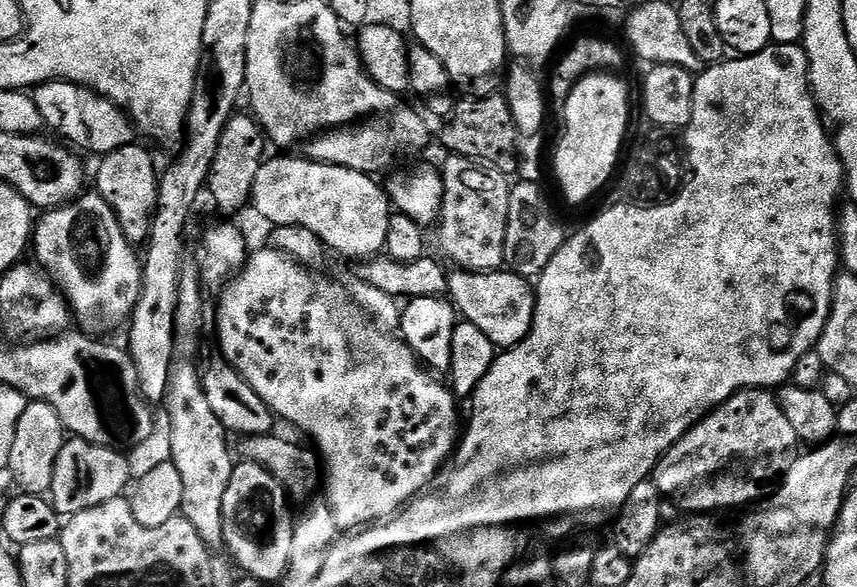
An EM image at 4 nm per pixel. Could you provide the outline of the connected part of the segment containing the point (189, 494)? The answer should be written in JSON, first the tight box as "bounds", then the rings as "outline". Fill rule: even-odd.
{"bounds":[162,267,234,550],"outline":[[[185,267],[180,274],[180,289],[176,306],[176,351],[172,357],[172,365],[168,371],[168,385],[164,391],[162,407],[168,415],[166,433],[172,447],[171,463],[178,466],[178,474],[182,474],[182,506],[179,515],[186,519],[198,530],[198,538],[207,544],[209,549],[216,550],[224,544],[224,519],[222,518],[222,498],[226,498],[226,486],[230,482],[230,474],[234,467],[232,452],[228,449],[229,433],[224,424],[210,410],[210,398],[206,398],[206,390],[202,379],[201,365],[196,365],[196,339],[204,328],[204,291],[202,277],[195,267]]]}

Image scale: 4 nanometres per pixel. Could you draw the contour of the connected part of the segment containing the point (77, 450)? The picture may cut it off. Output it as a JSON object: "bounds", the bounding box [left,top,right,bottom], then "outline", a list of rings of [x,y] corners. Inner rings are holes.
{"bounds":[50,438,130,518],"outline":[[[79,438],[65,439],[54,466],[54,482],[50,499],[61,517],[67,518],[90,506],[112,500],[121,495],[130,483],[129,461],[119,456],[112,446],[92,444]]]}

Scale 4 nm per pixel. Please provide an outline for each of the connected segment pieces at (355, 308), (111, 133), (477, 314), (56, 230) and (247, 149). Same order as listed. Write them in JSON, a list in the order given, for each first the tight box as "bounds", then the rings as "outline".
[{"bounds":[216,246,462,530],"outline":[[[275,246],[260,248],[251,253],[245,260],[243,268],[227,281],[223,289],[224,301],[216,312],[216,328],[220,331],[220,352],[225,361],[237,368],[254,386],[254,394],[266,402],[277,417],[289,420],[296,428],[301,428],[308,436],[316,439],[315,447],[326,465],[326,492],[327,501],[332,505],[332,513],[336,515],[336,526],[340,530],[359,530],[377,522],[383,522],[396,515],[409,502],[416,499],[425,491],[424,488],[432,479],[441,475],[442,469],[449,463],[450,457],[456,451],[458,433],[462,428],[460,416],[456,413],[458,397],[443,379],[437,378],[414,354],[410,345],[405,344],[399,335],[387,336],[385,329],[368,312],[356,303],[353,293],[348,292],[340,284],[327,280],[324,276],[312,276],[313,269],[287,256]]]},{"bounds":[31,80,137,158],"outline":[[[47,80],[36,85],[31,98],[37,104],[45,125],[49,129],[52,127],[61,141],[81,153],[93,152],[93,157],[99,158],[137,139],[137,129],[128,113],[83,84],[74,84],[70,80]]]},{"bounds":[448,269,535,350],"outline":[[[453,269],[448,275],[448,294],[463,319],[480,328],[496,348],[507,350],[520,344],[532,328],[535,289],[525,277],[510,270],[472,272]]]},{"bounds":[30,190,144,325],"outline":[[[92,190],[77,196],[70,204],[62,204],[59,208],[45,211],[41,216],[44,217],[35,221],[30,241],[34,252],[36,248],[34,260],[55,280],[75,319],[77,316],[84,324],[123,325],[131,317],[136,299],[140,297],[140,279],[144,276],[144,270],[141,257],[126,238],[114,210],[110,210],[108,203]]]},{"bounds":[207,114,266,218],"outline":[[[233,114],[230,122],[226,122],[226,130],[222,130],[222,142],[218,142],[218,154],[214,154],[214,166],[210,166],[207,195],[212,195],[216,208],[221,212],[221,217],[232,218],[235,212],[246,209],[252,202],[254,178],[258,178],[258,170],[265,159],[264,144],[266,137],[264,129],[251,114]]]}]

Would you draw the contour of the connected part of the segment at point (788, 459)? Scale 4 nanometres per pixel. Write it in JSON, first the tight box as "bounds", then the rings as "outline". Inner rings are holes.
{"bounds":[650,388,799,514],"outline":[[[745,388],[712,409],[689,432],[682,434],[682,438],[678,438],[678,442],[674,442],[674,446],[670,446],[667,454],[656,463],[650,479],[665,501],[673,500],[678,507],[685,508],[685,513],[716,514],[719,508],[736,508],[739,504],[751,505],[759,501],[787,475],[799,455],[797,434],[786,414],[782,414],[779,399],[763,388]]]}

